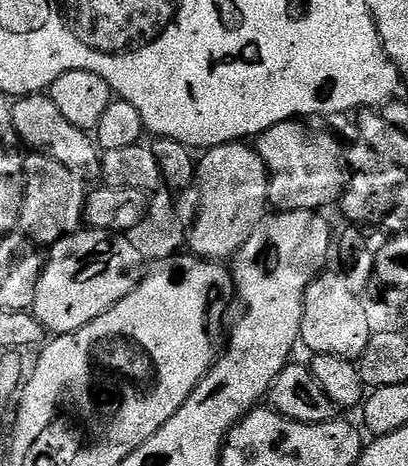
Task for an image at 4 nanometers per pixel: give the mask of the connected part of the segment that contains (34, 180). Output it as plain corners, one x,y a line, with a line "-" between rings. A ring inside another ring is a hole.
45,160
40,164
42,166
38,168
37,174
30,173
25,180
19,230
38,248
52,248
59,240
82,229
87,186
82,179
76,178
57,162

